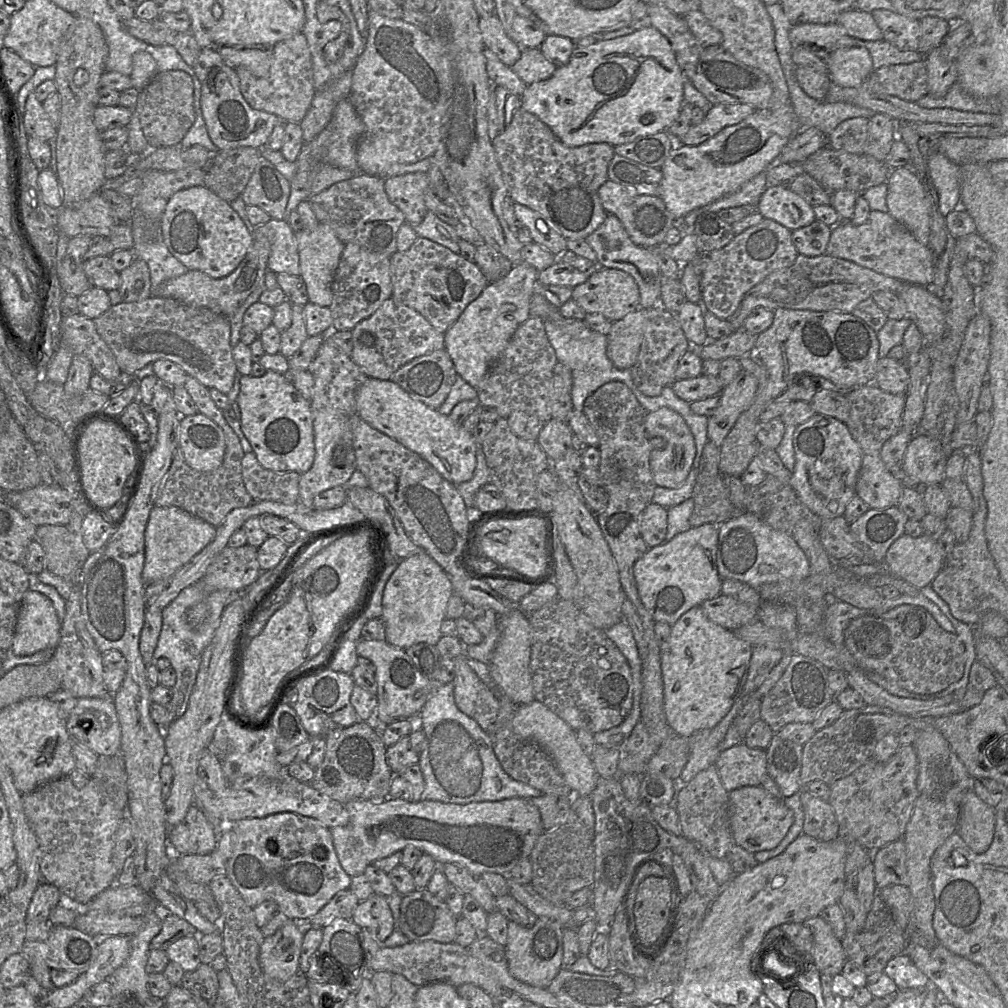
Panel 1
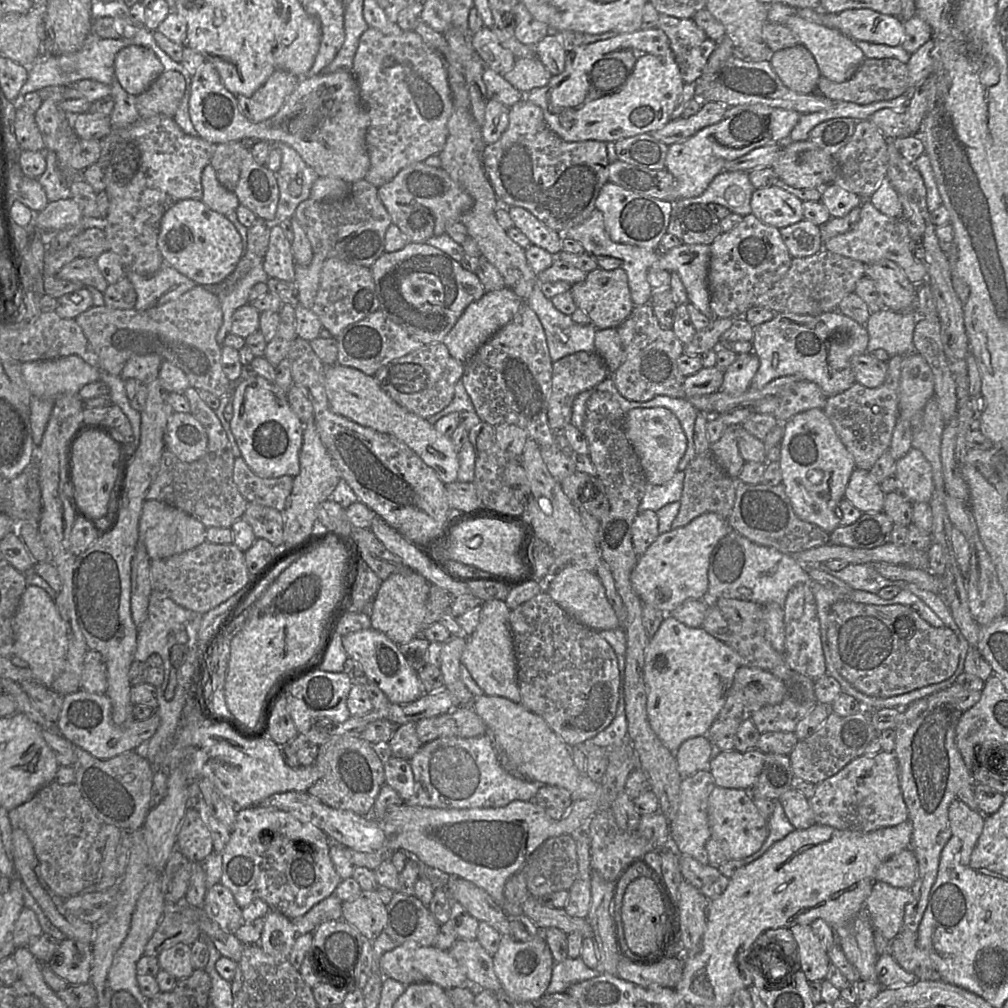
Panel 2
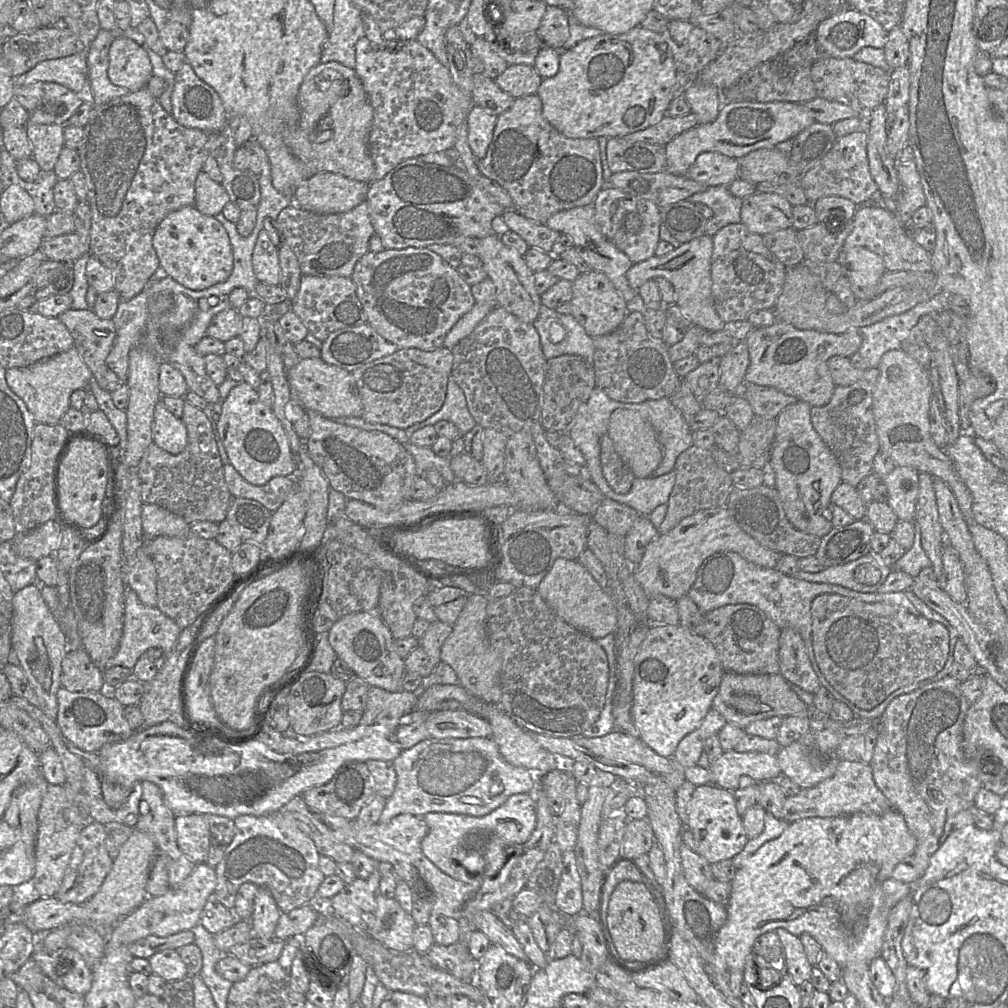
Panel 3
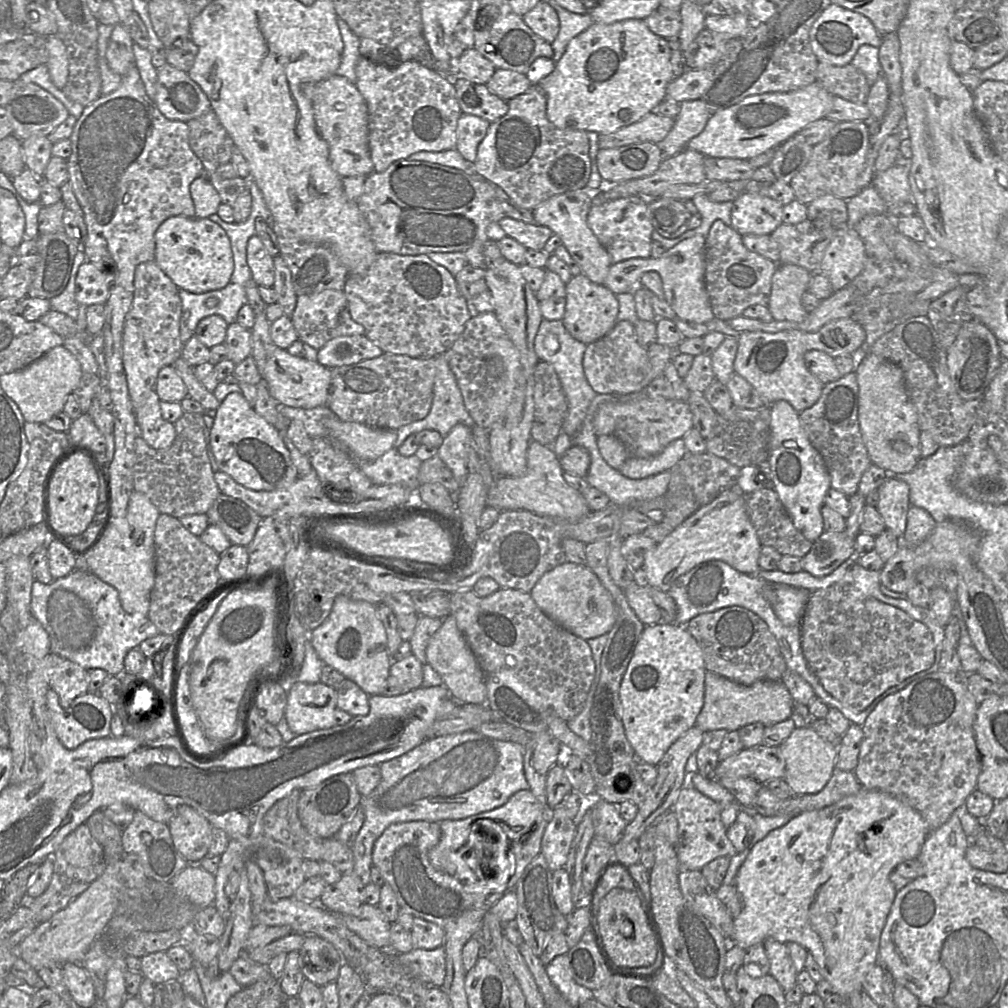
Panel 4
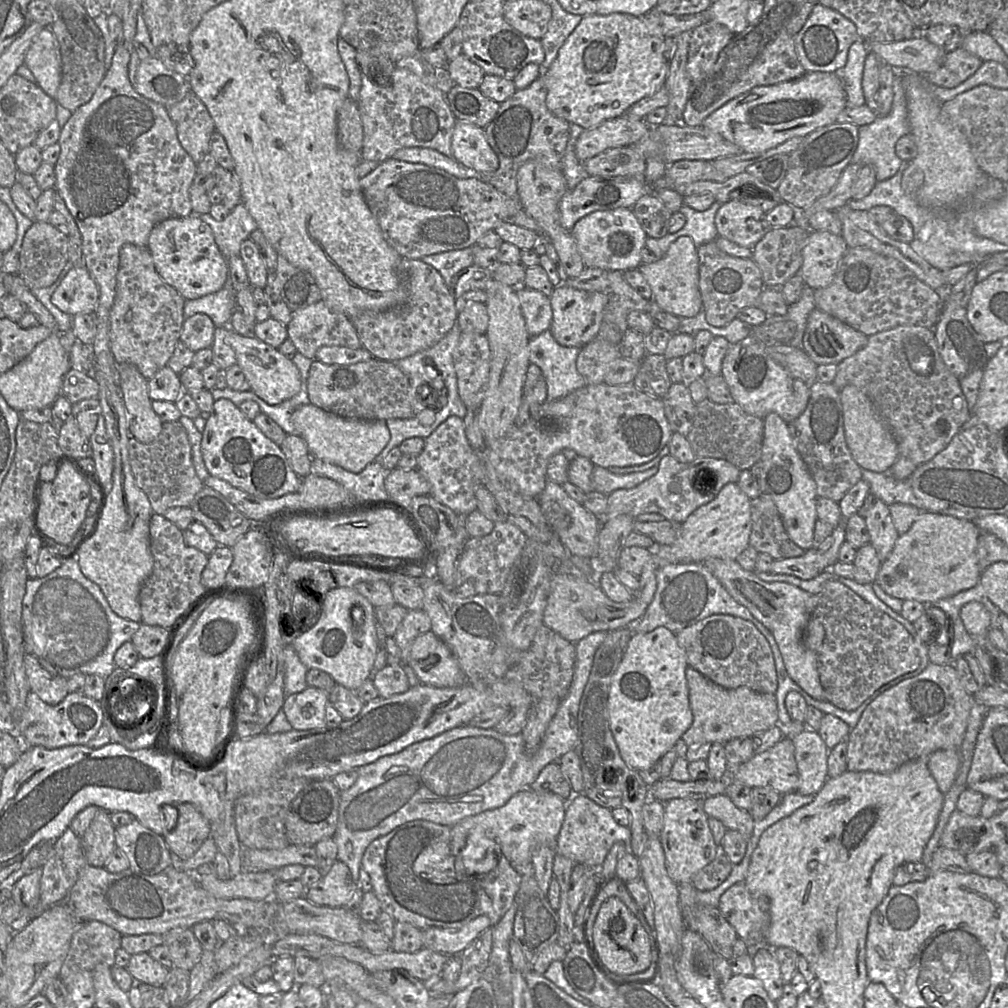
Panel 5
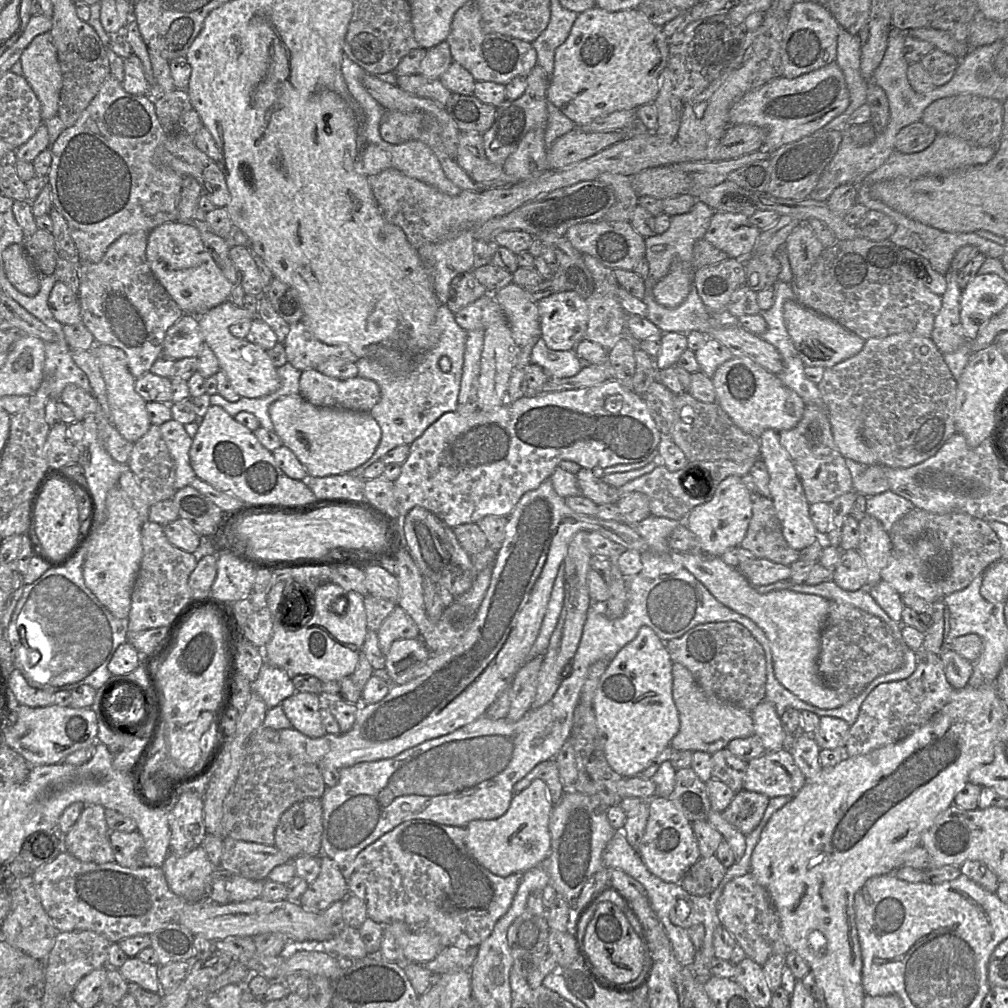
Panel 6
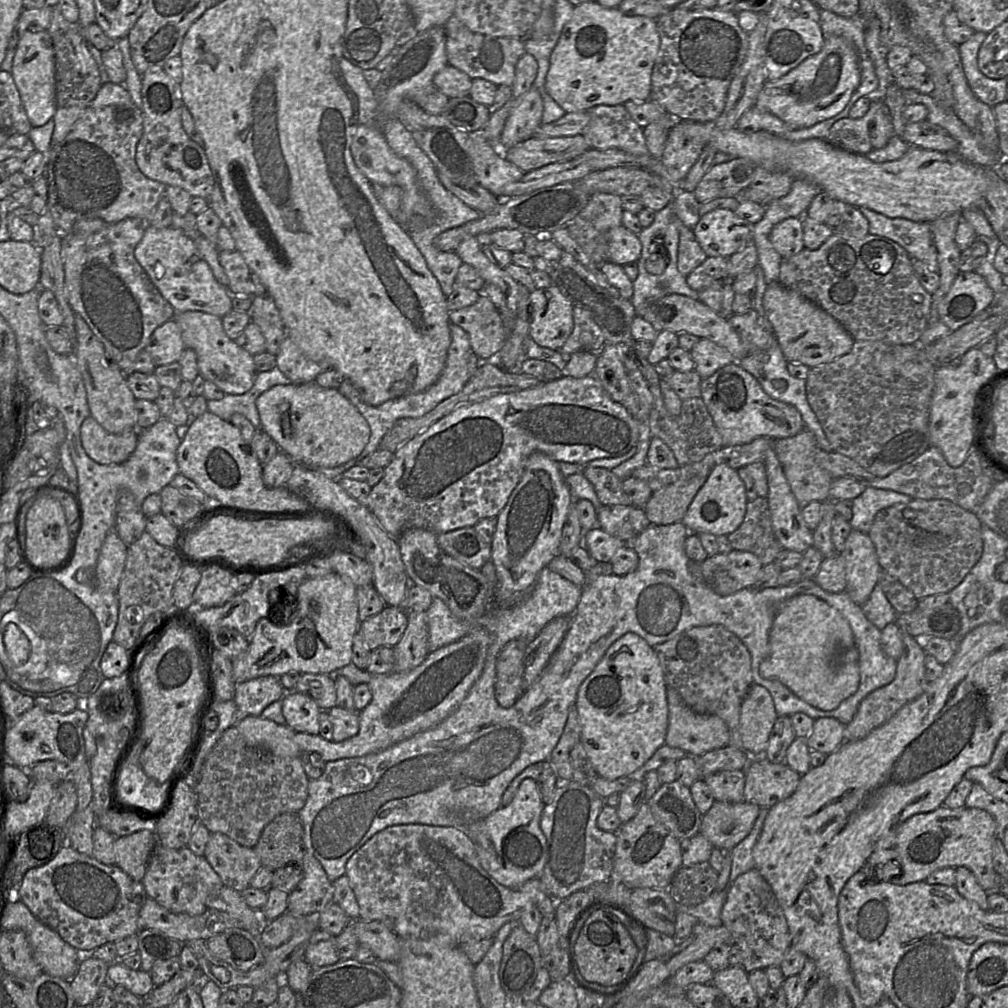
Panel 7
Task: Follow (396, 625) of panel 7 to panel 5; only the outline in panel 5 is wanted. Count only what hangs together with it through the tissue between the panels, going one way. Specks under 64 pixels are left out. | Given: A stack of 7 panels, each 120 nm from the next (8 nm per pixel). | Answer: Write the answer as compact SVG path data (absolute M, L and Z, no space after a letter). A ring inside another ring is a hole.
M408 610L392 636L401 649L401 663L409 657L413 641L431 630L431 620L423 610Z

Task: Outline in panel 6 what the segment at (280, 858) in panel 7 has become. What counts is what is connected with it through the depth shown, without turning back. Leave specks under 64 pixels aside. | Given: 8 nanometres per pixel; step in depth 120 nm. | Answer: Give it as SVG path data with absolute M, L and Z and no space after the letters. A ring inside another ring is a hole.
M318 798L293 804L278 821L274 846L291 859L322 856L322 814L322 804Z

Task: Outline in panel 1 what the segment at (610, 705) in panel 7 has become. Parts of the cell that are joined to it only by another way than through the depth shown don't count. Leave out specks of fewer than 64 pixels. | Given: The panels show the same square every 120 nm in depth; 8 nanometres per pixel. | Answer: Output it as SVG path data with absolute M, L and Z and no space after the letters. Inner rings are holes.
M700 605L692 607L690 610L685 612L673 625L671 625L670 636L668 640L661 645L660 664L663 680L663 709L667 724L671 728L673 734L689 737L701 730L711 730L725 717L733 704L741 696L742 689L748 677L753 649L754 647L752 645L735 636L731 630L728 630L709 620L703 613Z

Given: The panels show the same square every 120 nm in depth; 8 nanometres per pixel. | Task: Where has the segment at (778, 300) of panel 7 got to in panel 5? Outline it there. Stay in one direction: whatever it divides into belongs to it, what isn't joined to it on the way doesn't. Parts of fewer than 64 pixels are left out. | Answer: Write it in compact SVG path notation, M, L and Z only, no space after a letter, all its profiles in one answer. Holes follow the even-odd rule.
M815 309L807 318L802 349L817 365L839 365L865 348L868 339L862 332Z

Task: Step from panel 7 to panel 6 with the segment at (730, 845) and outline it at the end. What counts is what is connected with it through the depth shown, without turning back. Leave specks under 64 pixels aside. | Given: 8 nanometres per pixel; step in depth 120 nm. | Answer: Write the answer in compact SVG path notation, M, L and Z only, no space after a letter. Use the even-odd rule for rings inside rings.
M742 789L736 792L729 806L721 814L727 822L747 836L760 823L769 800L764 794Z

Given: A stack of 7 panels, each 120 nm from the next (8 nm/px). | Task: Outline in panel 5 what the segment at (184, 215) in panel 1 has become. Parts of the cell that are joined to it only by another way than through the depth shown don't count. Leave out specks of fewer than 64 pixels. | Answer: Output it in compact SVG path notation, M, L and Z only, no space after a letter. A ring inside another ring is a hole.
M198 215L170 218L157 224L149 235L147 248L158 274L166 283L176 289L184 300L193 300L218 292L228 277L227 260L215 242L213 231Z

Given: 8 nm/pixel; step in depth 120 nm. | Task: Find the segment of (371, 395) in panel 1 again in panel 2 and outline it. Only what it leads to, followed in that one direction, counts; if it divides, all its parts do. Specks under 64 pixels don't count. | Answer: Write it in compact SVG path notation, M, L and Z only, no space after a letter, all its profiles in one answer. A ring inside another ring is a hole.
M339 364L325 366L325 390L330 409L362 426L392 435L411 448L444 483L457 480L459 470L458 451L450 436L436 431L433 424L409 412L395 402L378 384L373 376L353 367Z

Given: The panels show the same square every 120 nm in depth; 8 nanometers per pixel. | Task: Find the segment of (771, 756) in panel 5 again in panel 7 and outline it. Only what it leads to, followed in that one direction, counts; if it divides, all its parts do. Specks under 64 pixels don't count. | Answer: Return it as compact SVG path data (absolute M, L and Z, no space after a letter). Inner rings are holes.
M751 757L745 769L744 801L770 809L791 796L801 775L785 762L773 763L765 757Z

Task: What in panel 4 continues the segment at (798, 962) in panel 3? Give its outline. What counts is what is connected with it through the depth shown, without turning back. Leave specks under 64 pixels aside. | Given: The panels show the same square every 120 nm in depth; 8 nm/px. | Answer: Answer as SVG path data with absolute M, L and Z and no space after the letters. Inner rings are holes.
M773 938L766 939L763 944L770 964L769 974L777 980L786 993L797 985L798 974L787 945Z

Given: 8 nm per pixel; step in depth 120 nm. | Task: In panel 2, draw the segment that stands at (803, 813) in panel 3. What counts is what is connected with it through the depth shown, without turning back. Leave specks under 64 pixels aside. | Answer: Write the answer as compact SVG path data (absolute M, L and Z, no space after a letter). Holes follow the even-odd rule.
M880 751L875 756L860 756L849 762L835 775L816 784L814 795L809 798L816 823L839 830L871 832L896 826L909 818L898 775L898 762L894 751Z

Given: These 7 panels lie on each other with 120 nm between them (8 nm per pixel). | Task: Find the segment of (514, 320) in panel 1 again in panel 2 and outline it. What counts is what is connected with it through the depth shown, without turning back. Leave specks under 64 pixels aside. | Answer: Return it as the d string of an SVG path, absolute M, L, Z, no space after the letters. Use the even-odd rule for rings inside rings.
M508 287L486 292L464 310L442 343L455 359L465 364L482 344L512 320L523 303L525 302Z

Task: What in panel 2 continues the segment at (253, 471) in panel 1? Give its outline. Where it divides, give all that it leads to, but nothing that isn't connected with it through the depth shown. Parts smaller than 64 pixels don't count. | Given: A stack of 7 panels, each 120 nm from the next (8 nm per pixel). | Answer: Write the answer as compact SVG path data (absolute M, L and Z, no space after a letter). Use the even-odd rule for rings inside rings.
M239 456L234 461L233 480L241 495L249 502L283 511L293 486L292 476L261 478Z

